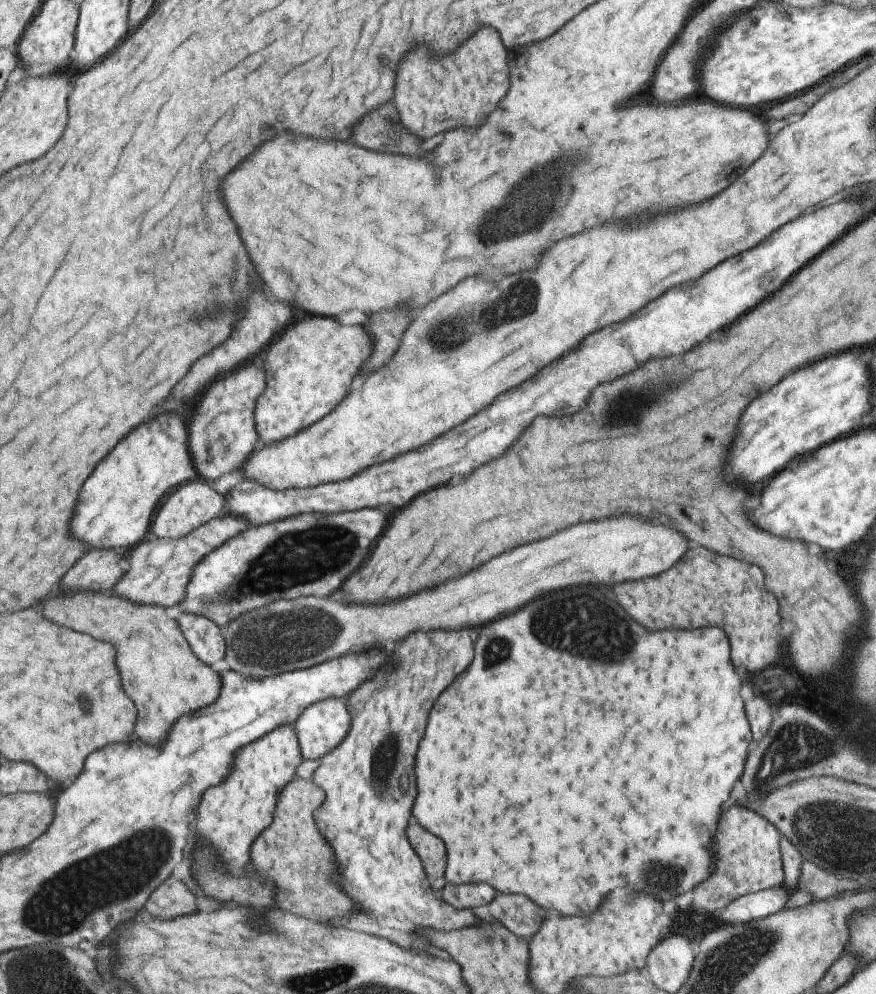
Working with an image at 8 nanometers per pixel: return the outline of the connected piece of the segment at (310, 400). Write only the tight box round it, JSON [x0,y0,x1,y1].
[255,316,371,448]

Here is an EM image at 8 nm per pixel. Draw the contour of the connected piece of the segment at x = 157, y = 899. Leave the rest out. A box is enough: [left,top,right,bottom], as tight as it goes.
[145,880,197,918]

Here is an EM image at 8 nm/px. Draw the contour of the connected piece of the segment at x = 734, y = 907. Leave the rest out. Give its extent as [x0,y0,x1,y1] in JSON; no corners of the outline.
[717,886,791,924]

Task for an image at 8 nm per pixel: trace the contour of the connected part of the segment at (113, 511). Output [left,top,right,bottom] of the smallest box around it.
[71,416,199,552]

